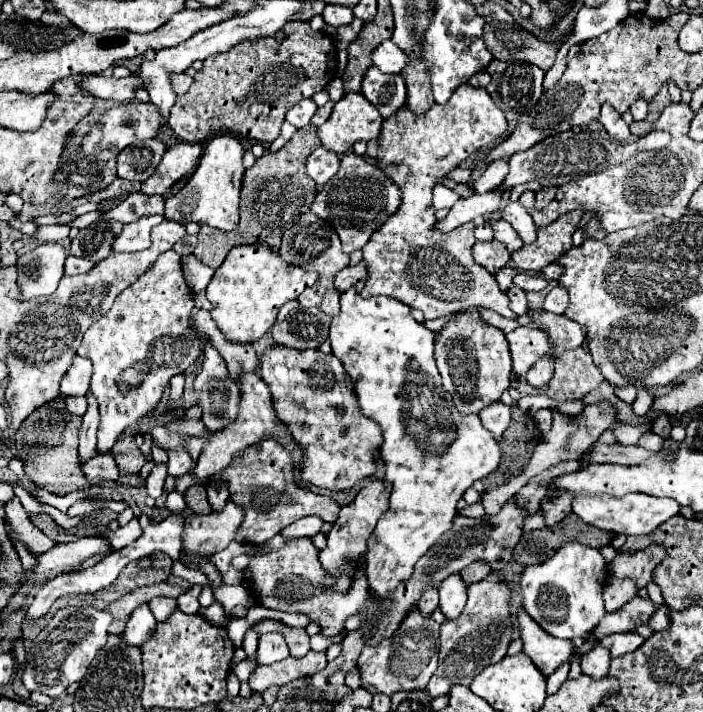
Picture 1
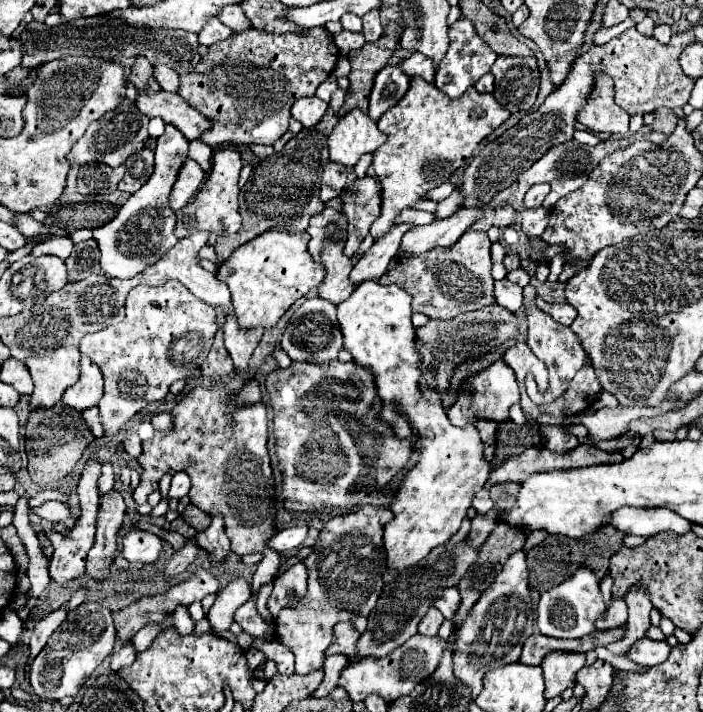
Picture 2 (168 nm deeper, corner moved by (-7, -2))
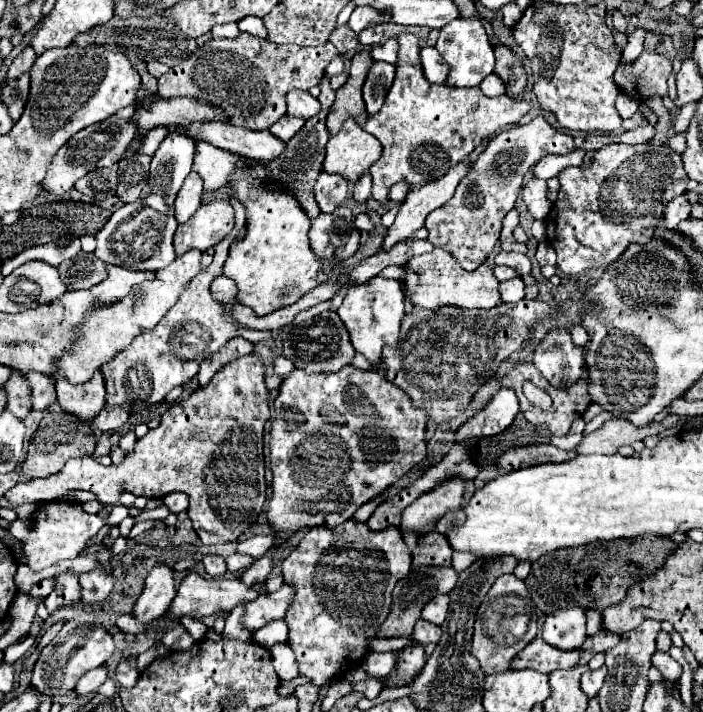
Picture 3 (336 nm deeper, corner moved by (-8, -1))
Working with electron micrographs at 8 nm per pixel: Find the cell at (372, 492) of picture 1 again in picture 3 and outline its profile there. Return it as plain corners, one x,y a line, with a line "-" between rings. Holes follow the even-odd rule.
354,518
346,520
336,528
328,526
316,526
310,528
308,534
302,538
304,544
296,546
284,560
282,560
282,576
284,582
292,584
296,588
296,598
290,604
290,610
286,612
284,622
288,624
288,644
296,654
296,664
300,670
300,676
310,678
316,686
322,686
326,680
338,674
338,668
342,672
348,672
354,666
360,666
368,648
368,638
372,638
386,620
386,614
390,610
392,602
392,590
394,584
404,578
410,572
412,554
406,548
402,534
398,528
390,526
386,530
370,530
368,522
358,522

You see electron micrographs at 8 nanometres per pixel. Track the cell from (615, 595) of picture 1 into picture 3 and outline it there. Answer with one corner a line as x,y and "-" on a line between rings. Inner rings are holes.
600,630
598,634
588,636
586,642
582,644
584,654
582,654
582,658
580,658
578,664
588,664
588,660
592,658
592,654
596,654
596,652
606,652
606,650
610,650
612,646
616,646
618,642
620,642
620,634
614,634
614,632
610,632
610,630

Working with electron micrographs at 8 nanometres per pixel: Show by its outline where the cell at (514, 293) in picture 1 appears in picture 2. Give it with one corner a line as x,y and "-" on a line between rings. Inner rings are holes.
505,277
501,281
495,281
495,299
501,307
517,313
523,307
523,289

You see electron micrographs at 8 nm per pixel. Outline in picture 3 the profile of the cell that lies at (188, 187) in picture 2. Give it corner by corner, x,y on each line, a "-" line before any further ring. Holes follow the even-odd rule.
190,172
176,196
176,220
186,222
200,206
202,200
202,178
198,172

